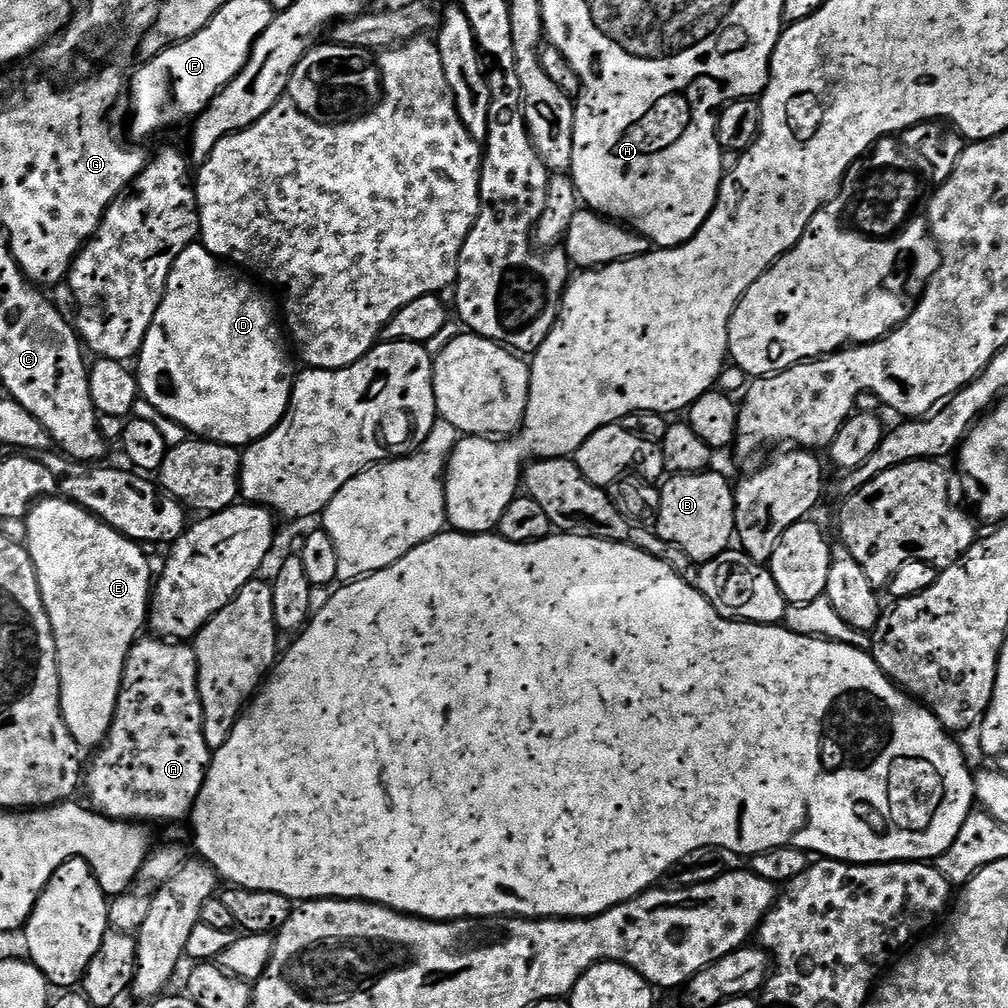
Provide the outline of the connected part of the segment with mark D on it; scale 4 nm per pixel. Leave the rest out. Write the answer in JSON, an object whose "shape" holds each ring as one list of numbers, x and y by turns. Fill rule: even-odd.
{"shape":[[203,244,186,246,170,270,158,314,150,322,134,371,141,397,166,419,180,423,193,437,243,449,270,434,282,417,288,415,294,371,288,357,290,344,278,319,277,305,268,301,263,287,255,288,239,274,235,267,210,254]]}

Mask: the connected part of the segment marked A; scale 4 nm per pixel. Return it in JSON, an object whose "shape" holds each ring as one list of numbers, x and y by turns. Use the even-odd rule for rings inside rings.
{"shape":[[151,638,152,640,137,639,128,652,128,657,124,663,124,673,122,674,122,686,118,694,116,703,116,713,114,722,108,731,108,737,100,745,96,756,92,760,92,765,86,768,86,788,88,784,88,796,91,807,99,812,101,816,108,816,111,820,126,820,129,822,149,822,148,820,180,820,191,813,196,804,198,794,206,782,208,767,212,764,213,749,209,748,204,731,202,730,202,702,198,694,198,662,196,661,196,650,191,643,173,642,167,638]]}

